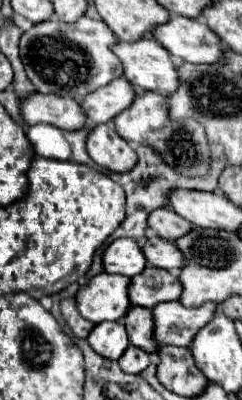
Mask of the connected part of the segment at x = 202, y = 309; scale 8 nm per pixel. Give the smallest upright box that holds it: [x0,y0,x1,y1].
[154,303,218,347]

